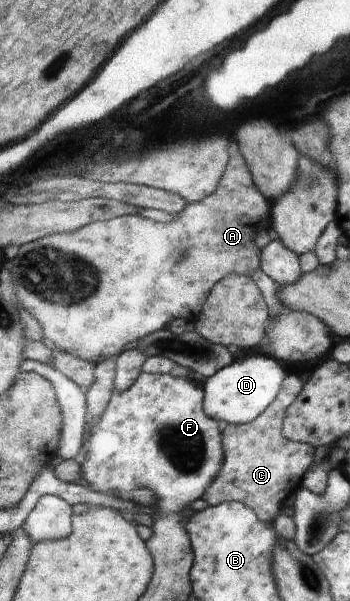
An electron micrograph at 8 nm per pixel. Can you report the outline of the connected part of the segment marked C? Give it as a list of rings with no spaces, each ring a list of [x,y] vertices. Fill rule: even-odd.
[[[291,374],[282,383],[278,397],[253,422],[224,425],[222,469],[202,496],[208,506],[217,506],[227,501],[244,503],[263,523],[271,523],[279,515],[283,501],[287,501],[287,497],[291,497],[297,489],[303,488],[303,473],[314,463],[315,448],[307,443],[285,439],[282,423],[287,407],[295,401],[304,385],[299,376]]]

